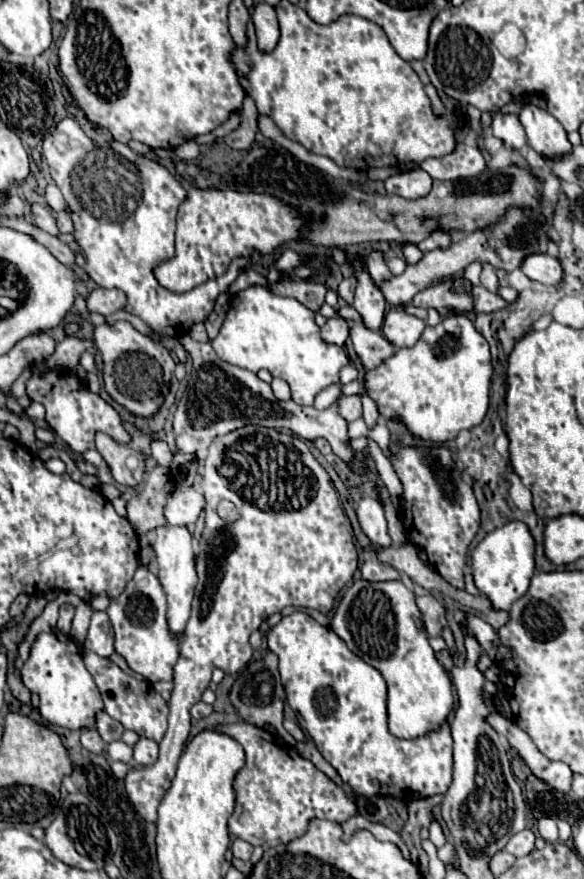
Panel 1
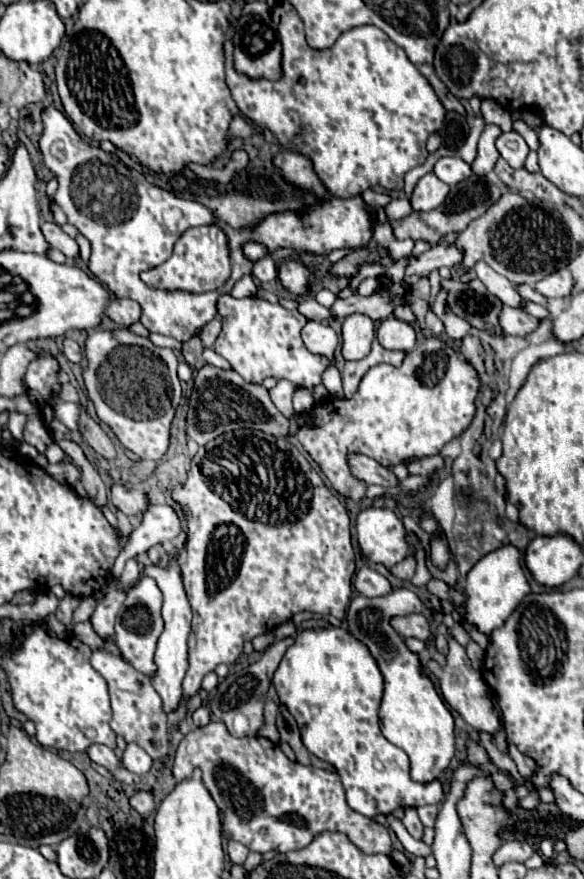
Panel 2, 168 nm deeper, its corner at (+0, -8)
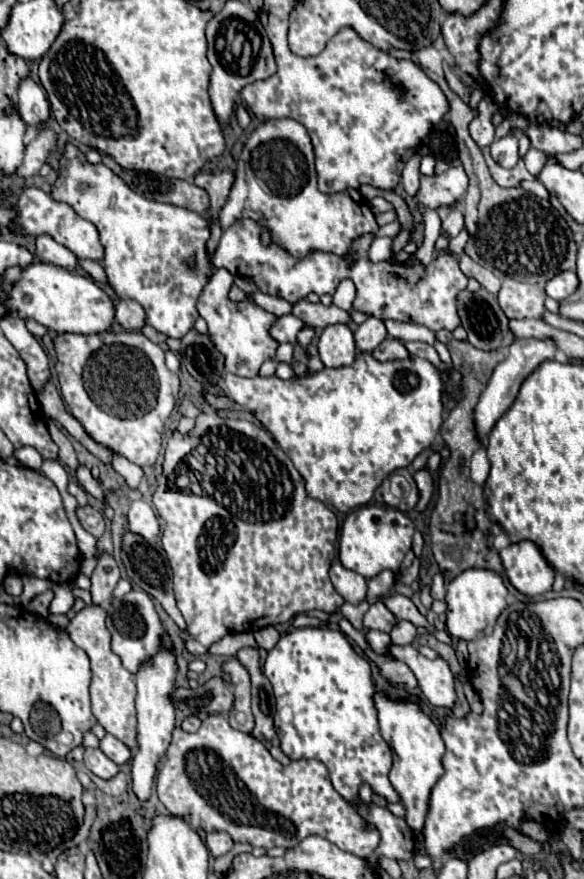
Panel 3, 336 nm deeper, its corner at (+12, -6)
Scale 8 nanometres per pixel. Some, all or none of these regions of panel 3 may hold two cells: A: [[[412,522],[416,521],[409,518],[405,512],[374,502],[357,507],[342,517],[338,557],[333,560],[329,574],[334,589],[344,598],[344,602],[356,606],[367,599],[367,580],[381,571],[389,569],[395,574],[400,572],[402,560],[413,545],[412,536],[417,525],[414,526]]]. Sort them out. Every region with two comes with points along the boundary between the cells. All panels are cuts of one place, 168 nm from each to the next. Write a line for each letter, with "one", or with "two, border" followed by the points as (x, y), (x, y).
A: two, border (338, 557), (347, 568), (355, 570), (367, 579)

